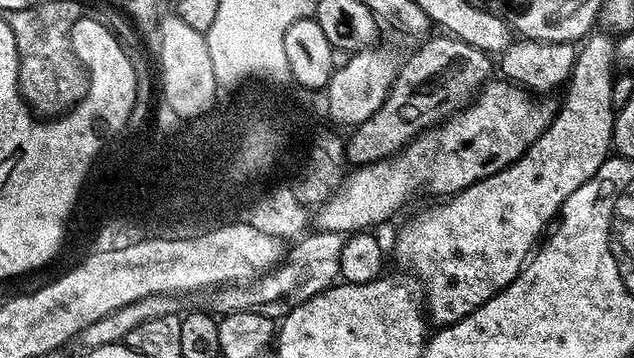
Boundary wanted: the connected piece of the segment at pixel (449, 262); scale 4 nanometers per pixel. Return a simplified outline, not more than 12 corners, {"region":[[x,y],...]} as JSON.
{"region":[[589,34],[528,152],[401,229],[433,324],[505,291],[613,154]]}

